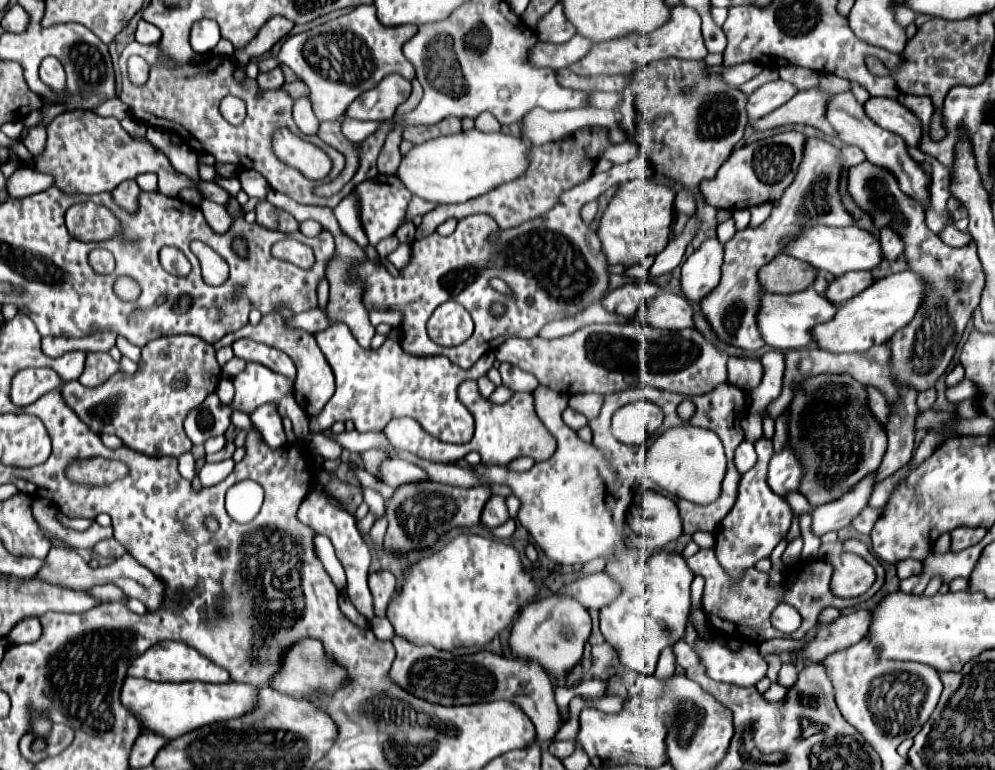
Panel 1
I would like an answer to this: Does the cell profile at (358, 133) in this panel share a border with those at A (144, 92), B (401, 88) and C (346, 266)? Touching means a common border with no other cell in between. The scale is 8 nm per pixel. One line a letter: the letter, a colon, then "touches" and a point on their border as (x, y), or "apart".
A: touches (371, 133)
B: touches (364, 120)
C: apart

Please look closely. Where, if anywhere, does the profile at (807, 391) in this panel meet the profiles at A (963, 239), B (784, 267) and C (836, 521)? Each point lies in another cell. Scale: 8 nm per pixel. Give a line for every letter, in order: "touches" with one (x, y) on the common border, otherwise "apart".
A: apart
B: apart
C: touches (847, 491)

